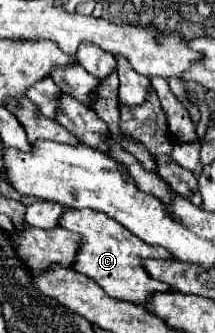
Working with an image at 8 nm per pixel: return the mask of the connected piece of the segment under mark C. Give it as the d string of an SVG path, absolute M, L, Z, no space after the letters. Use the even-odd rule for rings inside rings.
M67 209L63 213L61 227L81 235L83 239L73 269L93 279L103 291L107 291L109 297L143 305L143 299L147 299L147 295L155 295L155 291L173 291L171 287L167 287L167 283L153 279L143 267L145 259L161 259L161 261L173 259L165 247L153 247L143 243L121 223L115 223L115 219L109 219L107 215L101 215L99 211L93 209Z

